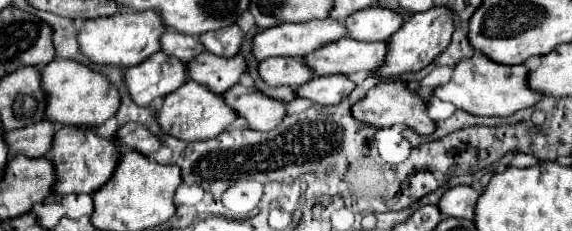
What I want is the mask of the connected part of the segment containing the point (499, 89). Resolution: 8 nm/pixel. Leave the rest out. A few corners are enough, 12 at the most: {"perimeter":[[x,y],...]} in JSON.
{"perimeter":[[489,57],[455,65],[435,97],[473,115],[509,117],[543,95],[527,65]]}

